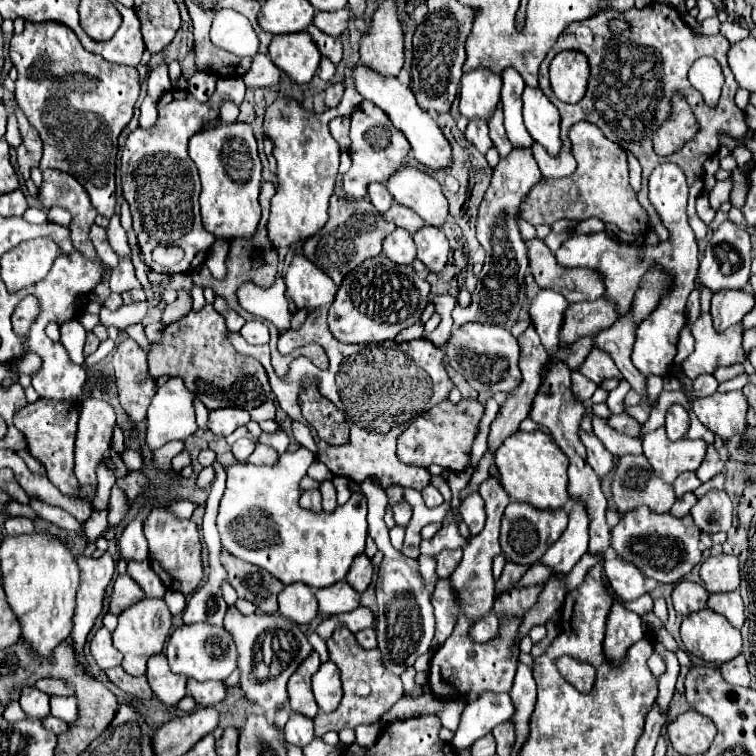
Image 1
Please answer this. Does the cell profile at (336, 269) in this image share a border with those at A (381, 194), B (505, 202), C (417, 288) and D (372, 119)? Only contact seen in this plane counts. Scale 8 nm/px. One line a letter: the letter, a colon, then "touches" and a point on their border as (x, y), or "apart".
A: touches (374, 206)
B: apart
C: touches (358, 266)
D: touches (356, 199)

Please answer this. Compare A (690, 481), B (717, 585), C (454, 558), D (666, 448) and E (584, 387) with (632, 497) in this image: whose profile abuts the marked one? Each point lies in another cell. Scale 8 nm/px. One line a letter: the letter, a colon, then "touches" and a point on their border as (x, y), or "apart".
A: touches (673, 490)
B: apart
C: apart
D: touches (653, 471)
E: apart

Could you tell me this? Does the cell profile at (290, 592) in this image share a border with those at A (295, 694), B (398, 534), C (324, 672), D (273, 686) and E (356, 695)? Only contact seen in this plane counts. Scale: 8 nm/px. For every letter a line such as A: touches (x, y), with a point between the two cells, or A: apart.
A: apart
B: apart
C: apart
D: touches (290, 620)
E: apart

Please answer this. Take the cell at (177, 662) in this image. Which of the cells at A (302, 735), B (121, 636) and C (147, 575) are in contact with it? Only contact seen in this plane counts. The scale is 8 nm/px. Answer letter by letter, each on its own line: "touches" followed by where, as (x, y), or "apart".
A: apart
B: touches (166, 641)
C: apart

